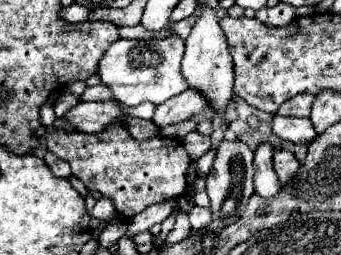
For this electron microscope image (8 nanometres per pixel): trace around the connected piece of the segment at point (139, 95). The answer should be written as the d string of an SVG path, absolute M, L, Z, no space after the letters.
M167 36L163 40L117 40L103 54L97 66L97 76L105 84L115 100L125 106L139 106L141 102L163 104L165 100L185 92L189 88L181 74L181 60L185 54L185 42L179 36Z

